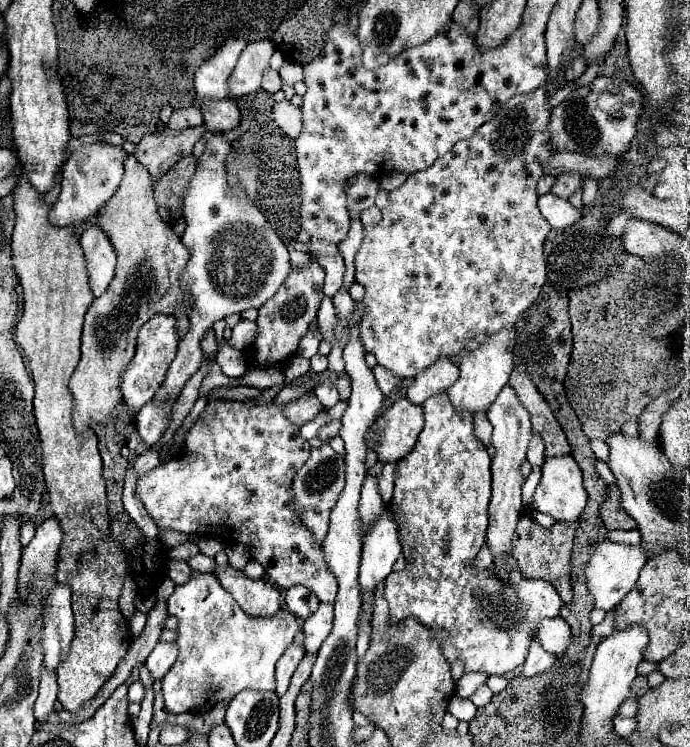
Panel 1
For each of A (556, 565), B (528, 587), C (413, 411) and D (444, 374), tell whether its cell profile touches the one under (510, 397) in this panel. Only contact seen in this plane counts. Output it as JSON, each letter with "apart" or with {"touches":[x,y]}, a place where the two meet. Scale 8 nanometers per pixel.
{"A":{"touches":[512,536]},"B":{"touches":[489,500]},"C":"apart","D":"apart"}

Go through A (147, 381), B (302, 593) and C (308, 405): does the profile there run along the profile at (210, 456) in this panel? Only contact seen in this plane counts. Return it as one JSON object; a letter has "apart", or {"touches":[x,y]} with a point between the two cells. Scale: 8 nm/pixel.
{"A":"apart","B":{"touches":[307,589]},"C":{"touches":[287,418]}}

